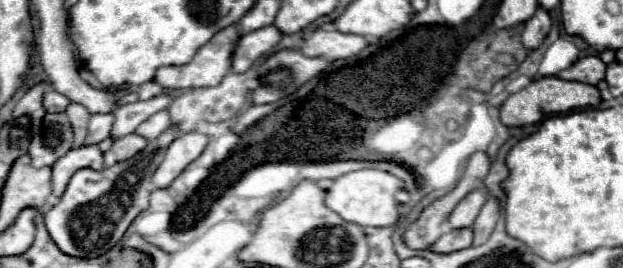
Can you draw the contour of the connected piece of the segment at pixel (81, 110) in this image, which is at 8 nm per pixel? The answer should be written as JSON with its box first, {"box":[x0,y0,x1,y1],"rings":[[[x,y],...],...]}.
{"box":[65,103,89,147],"rings":[[[69,103],[69,107],[65,109],[65,115],[69,117],[73,133],[75,133],[75,147],[81,147],[85,143],[85,135],[87,135],[89,111],[77,103]]]}

